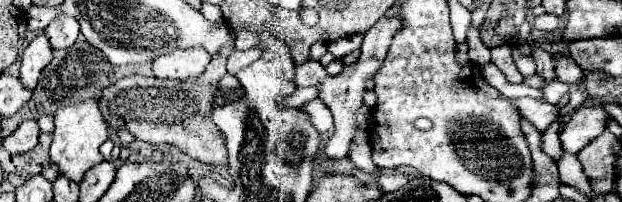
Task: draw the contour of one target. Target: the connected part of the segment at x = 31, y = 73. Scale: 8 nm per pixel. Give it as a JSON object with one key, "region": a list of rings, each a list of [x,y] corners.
{"region":[[[38,34],[22,52],[22,66],[20,66],[20,82],[24,90],[34,92],[40,72],[52,60],[52,48],[48,46],[48,38]]]}

